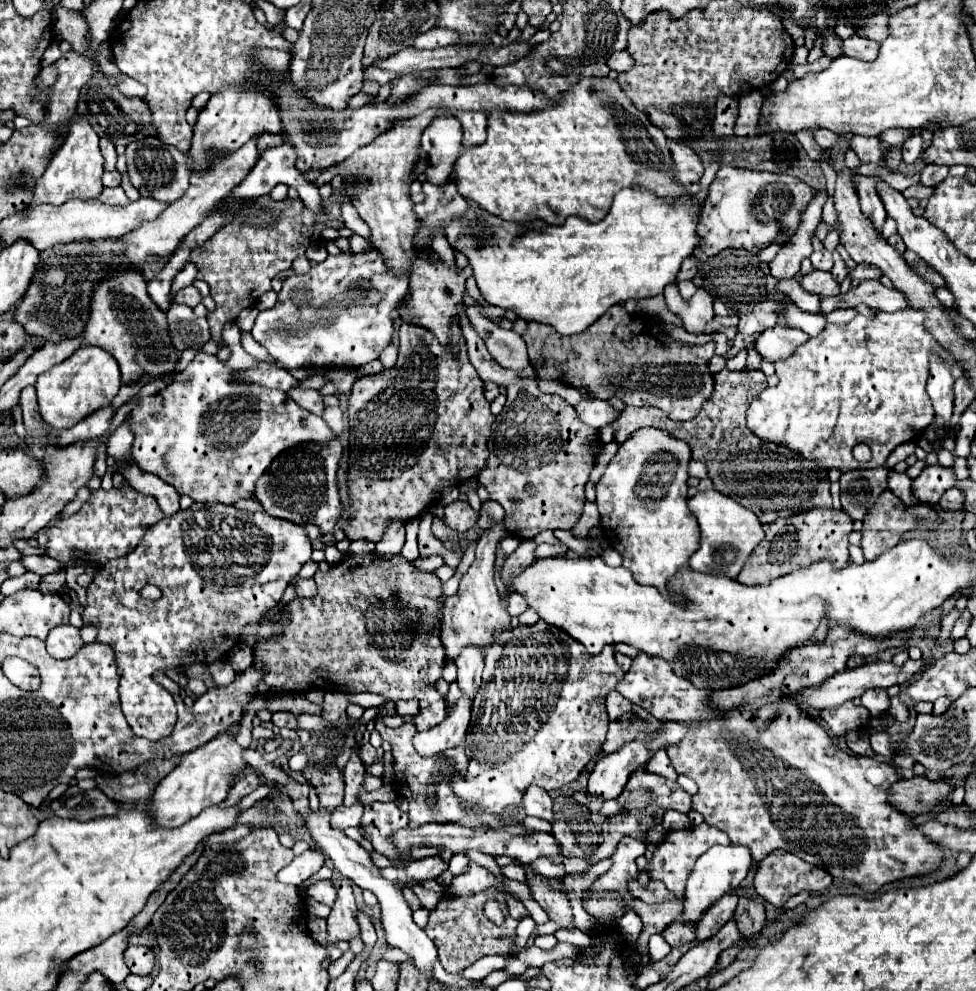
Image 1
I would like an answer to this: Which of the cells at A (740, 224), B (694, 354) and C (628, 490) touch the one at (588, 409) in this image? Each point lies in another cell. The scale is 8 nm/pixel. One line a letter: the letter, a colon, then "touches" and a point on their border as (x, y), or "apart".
A: apart
B: touches (595, 398)
C: apart

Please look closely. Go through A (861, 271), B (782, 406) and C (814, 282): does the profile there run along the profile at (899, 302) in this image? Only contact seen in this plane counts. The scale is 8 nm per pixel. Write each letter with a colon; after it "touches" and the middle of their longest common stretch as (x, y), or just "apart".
A: touches (869, 279)
B: touches (891, 312)
C: touches (829, 296)

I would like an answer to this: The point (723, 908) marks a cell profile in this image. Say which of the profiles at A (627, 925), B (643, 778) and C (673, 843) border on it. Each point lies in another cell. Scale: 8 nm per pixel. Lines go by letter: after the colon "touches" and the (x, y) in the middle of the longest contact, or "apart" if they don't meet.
A: apart
B: apart
C: apart

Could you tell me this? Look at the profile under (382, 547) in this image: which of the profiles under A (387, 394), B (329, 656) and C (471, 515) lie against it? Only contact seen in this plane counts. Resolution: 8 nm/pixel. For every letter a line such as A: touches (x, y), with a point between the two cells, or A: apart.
A: touches (388, 527)
B: touches (384, 557)
C: apart

